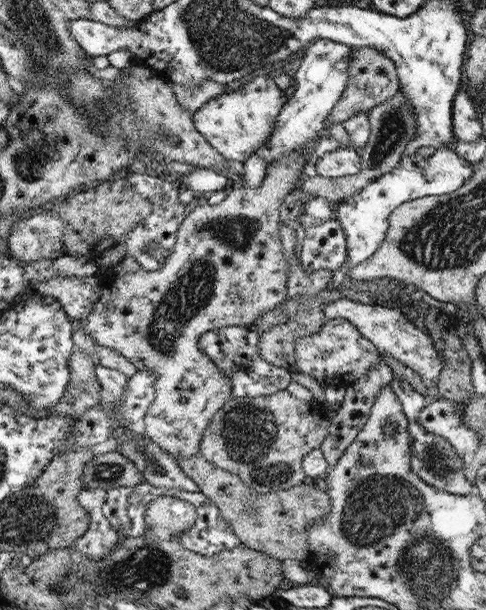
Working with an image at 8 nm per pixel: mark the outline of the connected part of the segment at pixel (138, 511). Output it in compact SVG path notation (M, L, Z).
M142 482L133 487L112 488L107 490L105 494L106 500L102 507L102 512L123 538L138 537L145 532L146 522L144 516L146 515L147 507L152 500L161 496L159 488L148 482Z

